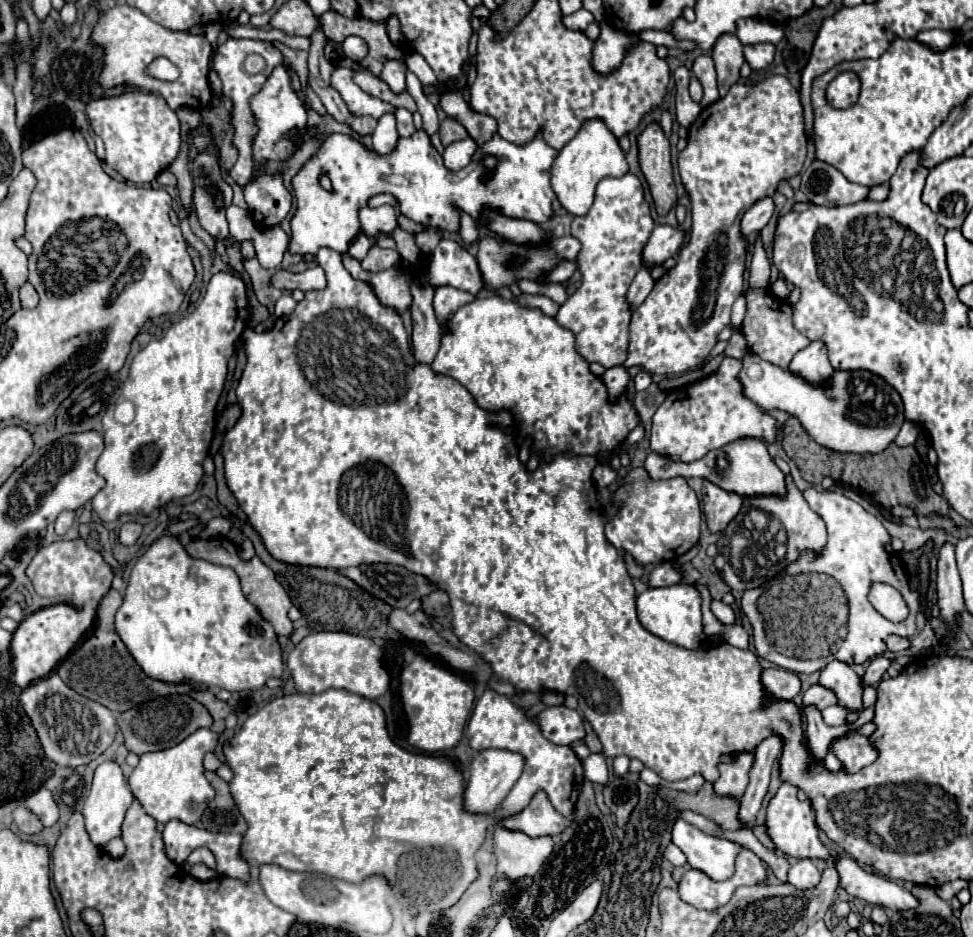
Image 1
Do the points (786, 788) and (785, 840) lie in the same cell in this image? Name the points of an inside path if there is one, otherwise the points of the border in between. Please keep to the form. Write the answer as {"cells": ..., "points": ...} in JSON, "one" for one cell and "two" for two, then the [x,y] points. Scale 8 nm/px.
{"cells":"one","points":[[785,799],[797,812]]}

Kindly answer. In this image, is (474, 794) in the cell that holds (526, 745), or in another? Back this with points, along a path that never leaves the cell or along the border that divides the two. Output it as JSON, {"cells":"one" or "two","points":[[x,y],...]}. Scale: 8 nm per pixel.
{"cells":"two","points":[[479,751],[500,749],[517,752],[524,757],[524,769],[520,779],[493,815]]}

